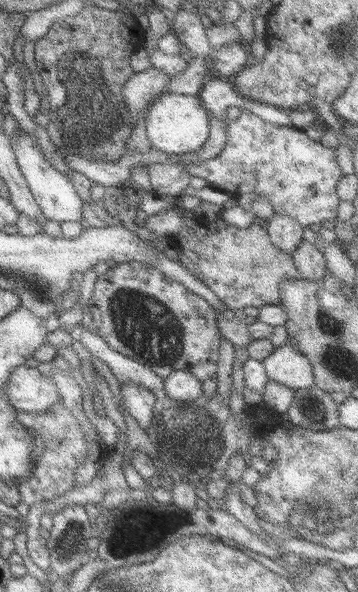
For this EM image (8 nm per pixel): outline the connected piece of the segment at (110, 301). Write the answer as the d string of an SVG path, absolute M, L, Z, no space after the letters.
M122 262L97 275L93 295L89 300L92 331L104 338L117 352L147 365L158 377L166 379L173 371L184 369L204 381L217 375L221 333L217 326L217 311L209 302L188 291L180 282L160 273L154 266L142 262Z

